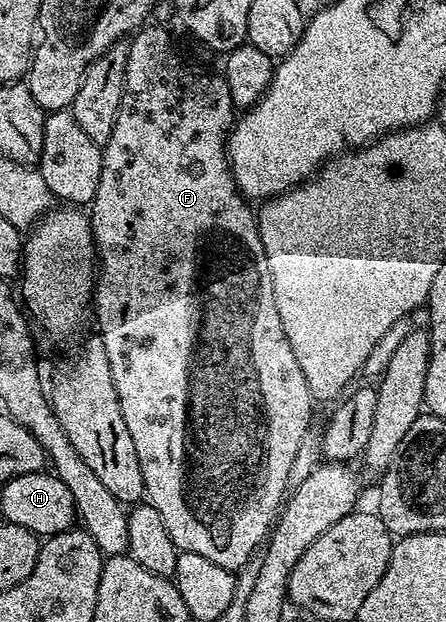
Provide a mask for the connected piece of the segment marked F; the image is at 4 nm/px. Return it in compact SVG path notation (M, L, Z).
M161 24L142 25L128 43L125 91L111 140L107 140L101 152L103 172L91 203L93 245L99 263L99 273L91 295L91 310L97 313L96 333L103 340L103 348L107 348L107 364L111 364L111 380L115 380L123 424L127 424L127 432L131 432L131 440L135 444L135 456L139 456L148 505L159 512L178 551L186 550L195 552L195 556L207 556L207 560L215 560L219 568L236 572L241 565L247 564L248 557L268 539L281 513L287 497L287 476L291 464L294 463L303 434L315 418L315 399L307 388L307 376L303 376L299 360L295 360L295 352L291 352L287 332L283 332L279 308L275 308L273 281L257 231L254 207L249 207L252 205L238 190L229 167L227 143L235 121L231 92L220 73L200 74L192 70L177 55L173 38L165 30L168 29Z

